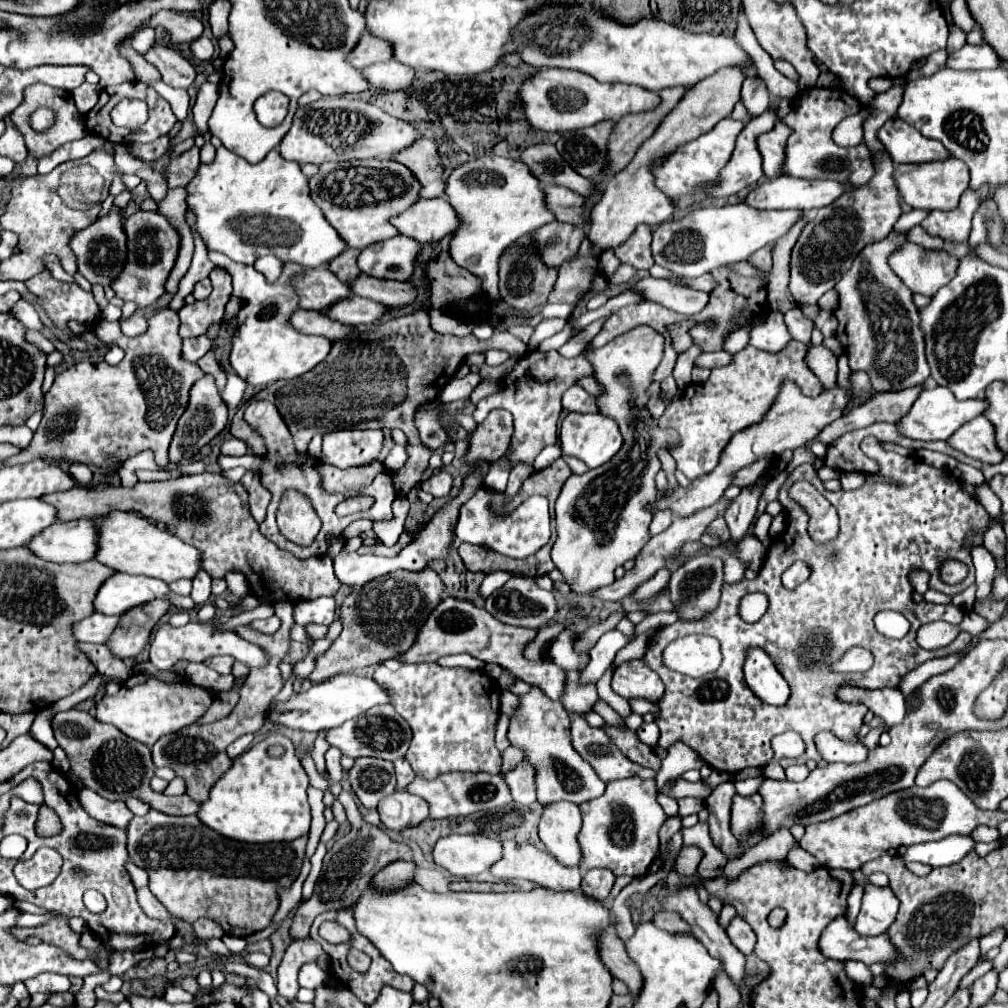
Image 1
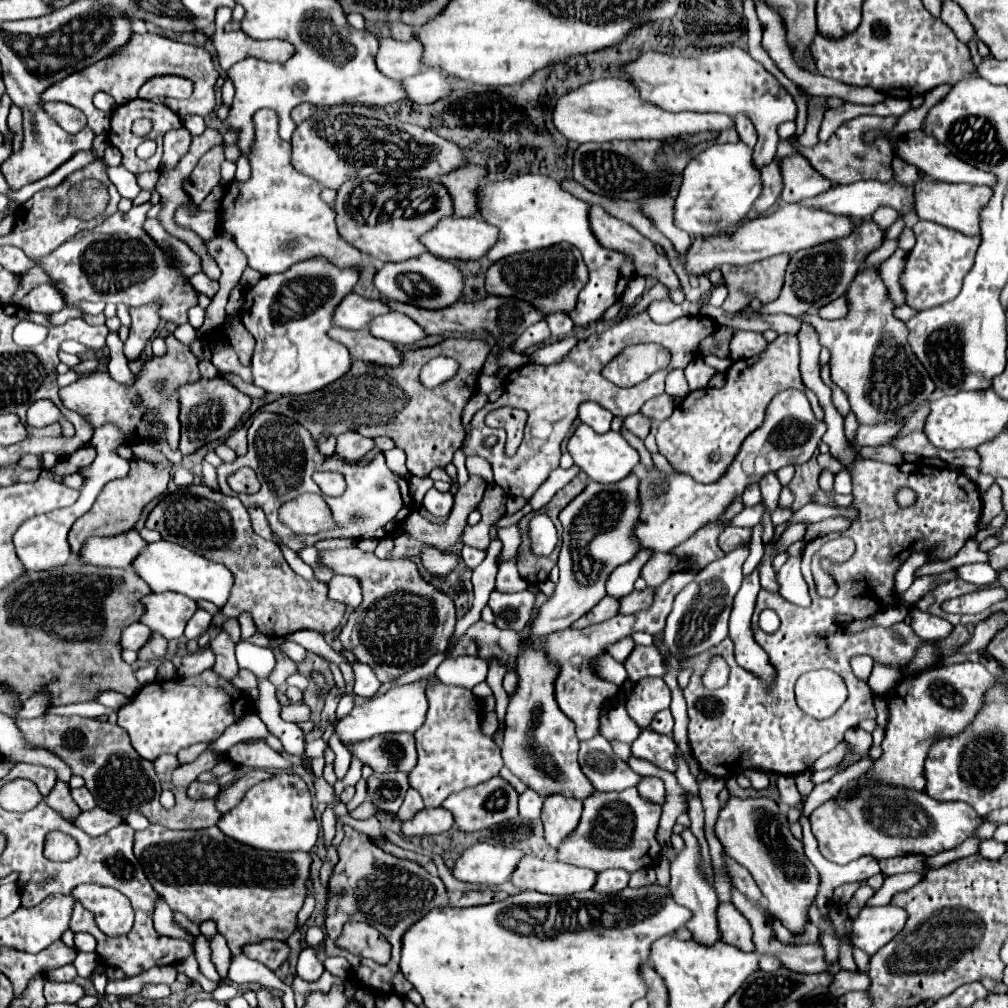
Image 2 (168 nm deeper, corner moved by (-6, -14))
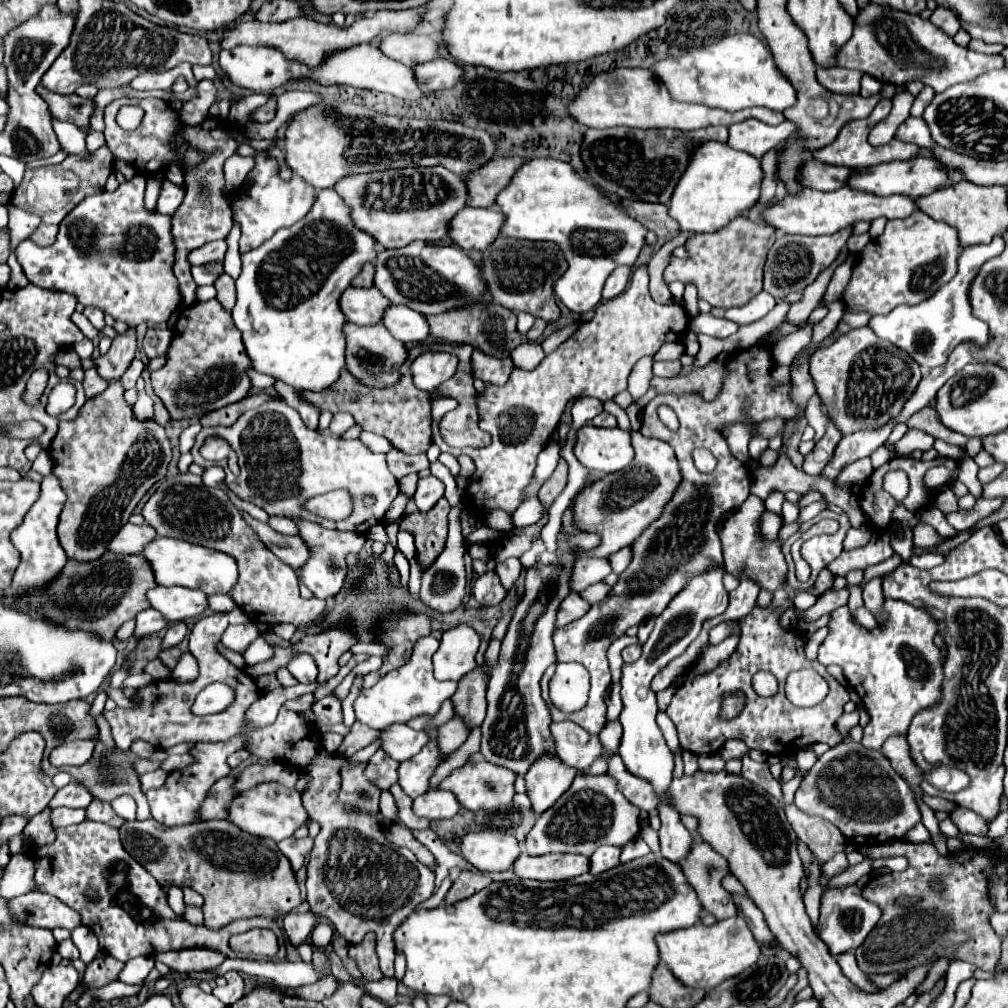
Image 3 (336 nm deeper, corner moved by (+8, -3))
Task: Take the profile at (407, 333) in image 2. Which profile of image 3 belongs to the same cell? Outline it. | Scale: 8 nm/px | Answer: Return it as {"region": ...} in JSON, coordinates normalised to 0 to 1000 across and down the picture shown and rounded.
{"region":[[[388,303],[384,307],[380,322],[400,340],[420,340],[426,332],[424,316],[418,311],[398,303]]]}

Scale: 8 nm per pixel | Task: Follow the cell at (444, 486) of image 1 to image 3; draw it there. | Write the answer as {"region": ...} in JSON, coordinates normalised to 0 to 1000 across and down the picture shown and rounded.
{"region":[[[426,471],[426,473],[416,475],[414,487],[410,491],[410,497],[416,503],[416,507],[426,507],[439,493],[439,489],[441,489],[439,477],[436,477],[434,473]]]}

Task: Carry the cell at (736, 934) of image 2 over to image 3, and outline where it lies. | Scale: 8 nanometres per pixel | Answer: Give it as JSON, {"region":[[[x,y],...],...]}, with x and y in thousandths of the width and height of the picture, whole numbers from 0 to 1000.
{"region":[[[689,834],[674,858],[678,860],[684,878],[691,882],[691,888],[695,890],[701,906],[709,908],[711,912],[727,910],[731,906],[725,886],[715,878],[715,872],[725,866],[723,856],[703,836]]]}

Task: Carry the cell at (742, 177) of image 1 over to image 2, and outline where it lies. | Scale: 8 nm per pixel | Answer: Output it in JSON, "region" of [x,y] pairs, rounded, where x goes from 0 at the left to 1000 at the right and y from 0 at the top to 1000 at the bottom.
{"region":[[[727,46],[695,54],[691,58],[642,50],[632,60],[616,65],[614,77],[624,79],[634,89],[636,99],[664,111],[717,111],[723,115],[739,111],[741,115],[745,115],[753,133],[747,147],[747,165],[751,169],[763,165],[769,159],[773,143],[771,125],[781,119],[789,119],[791,115],[791,103],[787,101],[783,91],[739,50]]]}

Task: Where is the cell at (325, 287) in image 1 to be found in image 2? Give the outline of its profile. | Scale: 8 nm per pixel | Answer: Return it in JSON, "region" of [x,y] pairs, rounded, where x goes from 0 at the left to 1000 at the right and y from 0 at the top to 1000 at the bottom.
{"region":[[[344,292],[330,310],[330,321],[336,325],[358,327],[364,325],[366,317],[382,310],[386,310],[386,306],[376,298],[364,298],[356,292]]]}

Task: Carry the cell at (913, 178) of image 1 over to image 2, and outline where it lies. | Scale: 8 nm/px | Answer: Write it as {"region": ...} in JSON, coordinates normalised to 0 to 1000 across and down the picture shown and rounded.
{"region":[[[912,177],[908,183],[908,210],[914,218],[930,220],[943,228],[951,228],[959,234],[971,232],[971,210],[975,202],[983,196],[981,185],[967,185],[967,183],[939,183],[930,179]]]}

